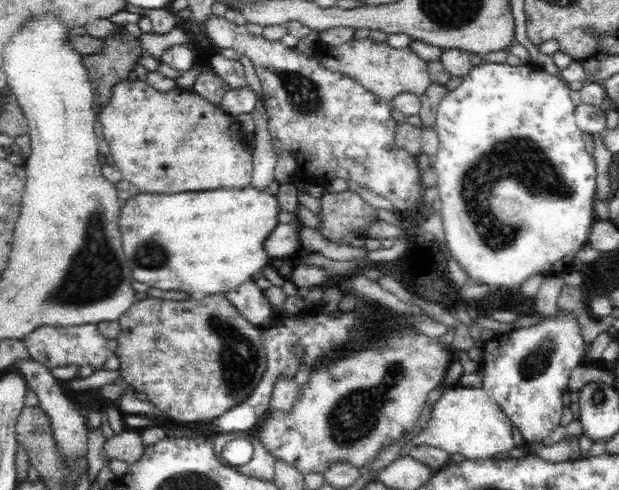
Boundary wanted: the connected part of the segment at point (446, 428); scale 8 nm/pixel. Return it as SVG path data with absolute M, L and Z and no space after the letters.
M456 385L440 396L430 406L430 420L423 431L409 441L401 450L400 455L409 455L417 445L428 445L452 454L462 454L465 459L492 459L506 450L517 452L512 441L512 423L486 394L483 388L466 388Z

